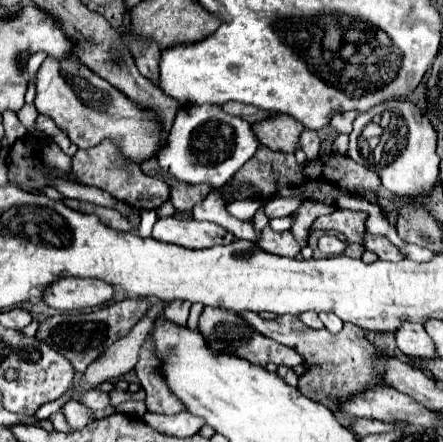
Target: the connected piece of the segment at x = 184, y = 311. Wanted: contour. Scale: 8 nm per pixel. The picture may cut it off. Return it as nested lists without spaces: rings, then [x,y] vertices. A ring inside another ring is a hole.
[[[172,300],[172,302],[168,302],[168,306],[164,308],[164,316],[170,318],[172,322],[180,322],[180,324],[184,324],[186,318],[188,318],[188,310],[190,310],[190,304],[188,304],[188,302]]]

